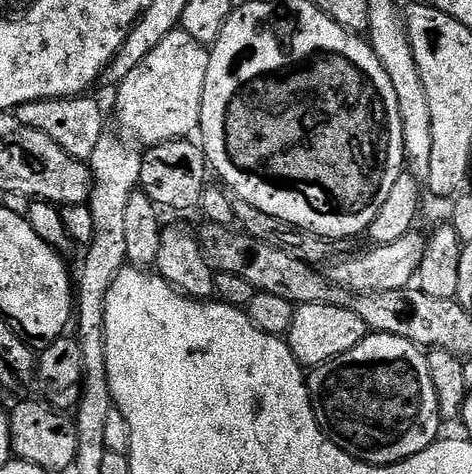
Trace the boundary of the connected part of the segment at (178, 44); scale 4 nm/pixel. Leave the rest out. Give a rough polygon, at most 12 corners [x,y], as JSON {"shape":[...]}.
{"shape":[[167,33],[116,88],[146,148],[201,125],[210,48]]}

